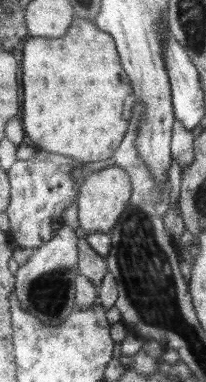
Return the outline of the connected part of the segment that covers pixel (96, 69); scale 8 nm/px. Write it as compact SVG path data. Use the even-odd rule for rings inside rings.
M76 16L71 23L69 32L61 38L29 37L23 49L23 88L27 90L27 98L23 102L21 126L25 126L23 128L24 132L36 146L40 146L49 152L70 156L83 163L97 163L99 160L110 158L113 156L114 150L121 144L122 138L125 136L127 128L129 128L129 118L133 118L131 116L131 110L134 108L134 92L131 92L131 86L127 82L127 77L126 71L121 68L114 39L110 34L107 34L107 31L104 31L97 24L93 23L92 20Z

